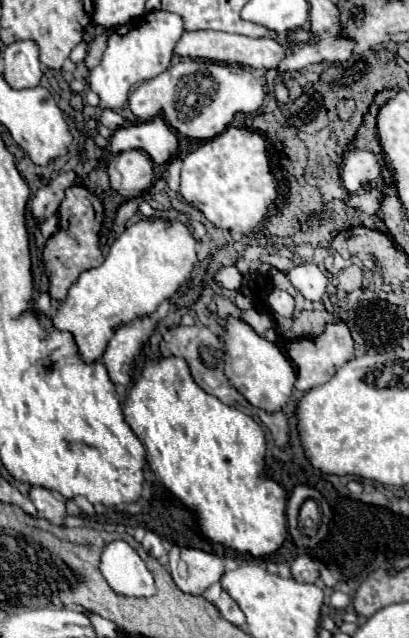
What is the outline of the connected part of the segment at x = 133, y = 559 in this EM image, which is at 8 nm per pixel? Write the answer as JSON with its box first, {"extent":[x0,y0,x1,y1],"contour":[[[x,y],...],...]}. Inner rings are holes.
{"extent":[101,541,157,597],"contour":[[[113,541],[103,551],[101,573],[109,587],[127,597],[153,597],[157,593],[151,571],[133,547],[125,541]]]}

